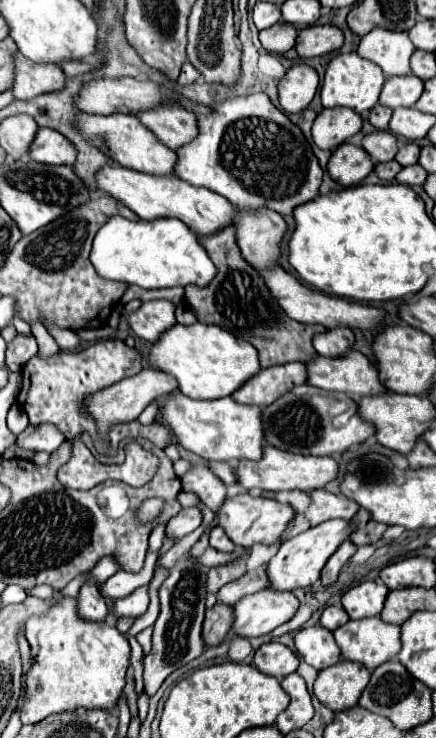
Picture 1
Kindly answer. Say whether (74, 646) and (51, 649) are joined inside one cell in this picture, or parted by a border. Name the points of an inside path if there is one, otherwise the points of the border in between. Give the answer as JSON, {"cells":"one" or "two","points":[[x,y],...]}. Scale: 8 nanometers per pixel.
{"cells":"one","points":[[57,653]]}

